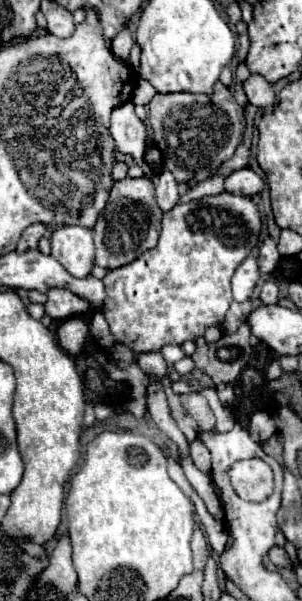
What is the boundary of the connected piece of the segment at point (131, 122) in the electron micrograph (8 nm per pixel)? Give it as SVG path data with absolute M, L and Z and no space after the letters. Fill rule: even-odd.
M126 102L112 112L110 132L116 140L116 150L120 150L122 154L130 154L143 170L145 177L152 181L155 174L144 160L146 128L142 120L134 114L132 102Z

